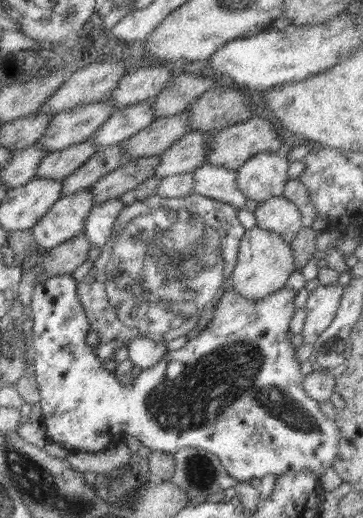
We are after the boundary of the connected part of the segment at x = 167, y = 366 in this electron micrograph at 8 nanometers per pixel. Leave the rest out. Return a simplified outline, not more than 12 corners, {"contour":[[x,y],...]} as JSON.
{"contour":[[71,275],[28,322],[48,441],[116,433],[216,455],[237,482],[333,464],[303,388],[297,292],[224,289],[123,386]]}

